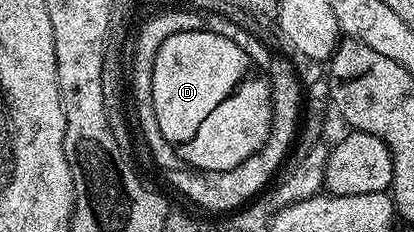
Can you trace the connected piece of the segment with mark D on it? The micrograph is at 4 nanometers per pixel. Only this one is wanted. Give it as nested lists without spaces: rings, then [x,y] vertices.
[[[185,30],[166,38],[162,50],[158,50],[158,58],[154,58],[152,105],[162,138],[170,142],[189,169],[232,171],[267,142],[271,133],[274,93],[268,77],[238,42],[230,42],[230,38],[207,30]]]

